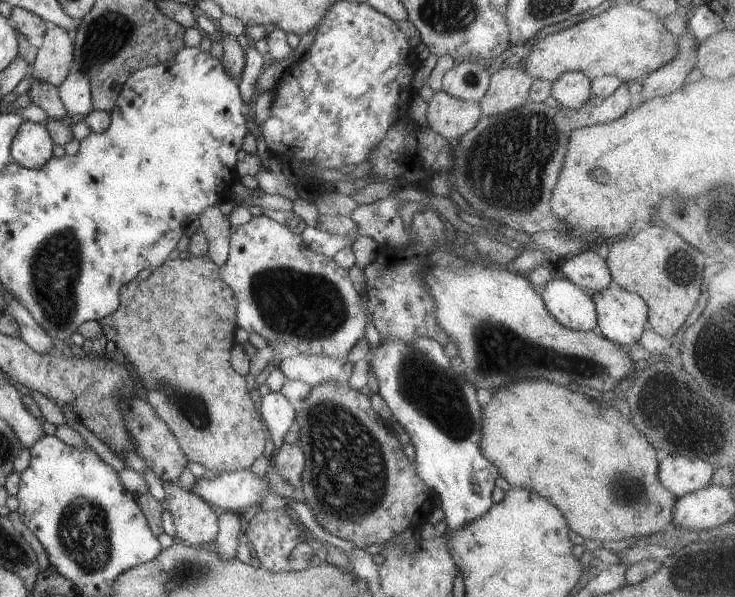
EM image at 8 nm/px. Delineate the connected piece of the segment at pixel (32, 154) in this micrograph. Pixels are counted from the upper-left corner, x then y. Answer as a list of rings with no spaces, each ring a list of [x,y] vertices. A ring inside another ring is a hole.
[[[24,121],[11,145],[11,160],[30,170],[44,168],[54,157],[54,142],[45,124]]]

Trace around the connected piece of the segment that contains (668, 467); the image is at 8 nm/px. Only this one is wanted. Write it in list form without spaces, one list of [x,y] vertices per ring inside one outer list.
[[[663,455],[658,468],[660,483],[677,498],[706,488],[711,484],[714,466],[698,458],[683,455]]]

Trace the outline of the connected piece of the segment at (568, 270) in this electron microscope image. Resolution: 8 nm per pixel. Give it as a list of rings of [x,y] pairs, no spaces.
[[[596,245],[589,246],[580,254],[569,257],[562,266],[564,276],[582,289],[601,292],[613,282],[606,260],[596,252]]]

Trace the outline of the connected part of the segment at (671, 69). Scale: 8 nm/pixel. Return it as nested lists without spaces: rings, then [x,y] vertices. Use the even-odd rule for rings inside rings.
[[[692,31],[678,39],[678,56],[641,80],[640,105],[656,97],[672,94],[686,84],[686,77],[697,65],[697,49],[700,44]]]

